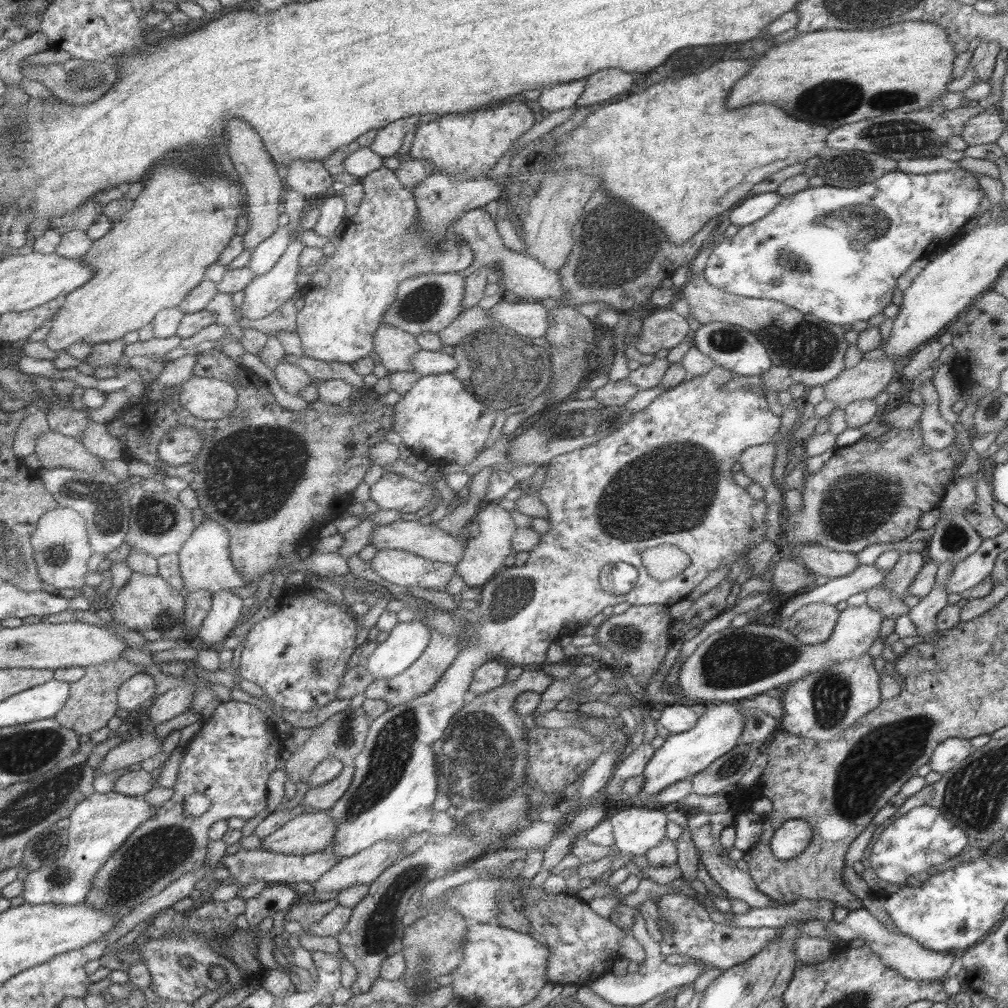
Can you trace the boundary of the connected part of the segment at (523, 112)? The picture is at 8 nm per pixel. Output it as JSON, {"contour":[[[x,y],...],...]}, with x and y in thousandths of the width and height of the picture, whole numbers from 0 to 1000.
{"contour":[[[500,101],[478,106],[473,110],[435,115],[430,121],[417,123],[411,130],[406,155],[427,160],[433,169],[450,177],[468,177],[491,165],[510,139],[531,122],[525,105],[519,101]]]}

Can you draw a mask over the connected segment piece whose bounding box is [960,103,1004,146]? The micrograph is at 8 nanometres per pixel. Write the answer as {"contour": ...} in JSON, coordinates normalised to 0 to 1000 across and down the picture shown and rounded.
{"contour":[[[989,102],[979,106],[977,110],[961,117],[961,119],[957,121],[957,127],[955,127],[955,131],[953,131],[952,135],[959,144],[983,143],[990,138],[991,132],[995,129],[996,123],[991,120],[991,113],[984,107],[986,105],[989,105]]]}

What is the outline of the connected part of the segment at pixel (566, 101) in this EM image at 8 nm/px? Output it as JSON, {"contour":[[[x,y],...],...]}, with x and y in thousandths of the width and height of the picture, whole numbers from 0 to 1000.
{"contour":[[[579,78],[538,87],[533,103],[544,112],[569,105],[579,88]]]}

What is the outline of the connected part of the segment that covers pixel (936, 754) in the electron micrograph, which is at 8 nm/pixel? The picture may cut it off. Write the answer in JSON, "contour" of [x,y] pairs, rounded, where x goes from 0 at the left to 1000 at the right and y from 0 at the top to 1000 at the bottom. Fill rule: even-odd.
{"contour":[[[949,731],[938,732],[938,734],[936,734],[923,749],[921,754],[922,762],[935,769],[965,746],[962,733]]]}

